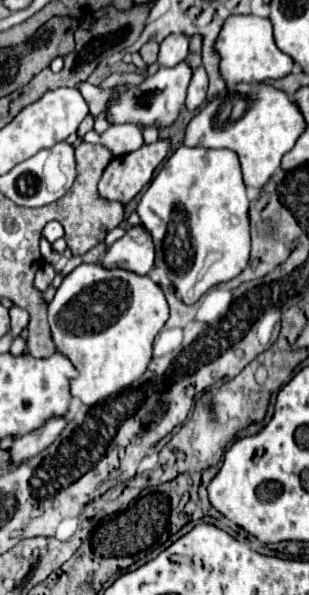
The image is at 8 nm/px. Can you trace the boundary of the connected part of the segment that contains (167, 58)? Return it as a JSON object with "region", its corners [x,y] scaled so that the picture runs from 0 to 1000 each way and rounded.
{"region":[[[550,57],[544,64],[531,64],[511,94],[518,111],[570,111],[595,104],[608,94],[608,71],[615,64],[602,57]]]}

